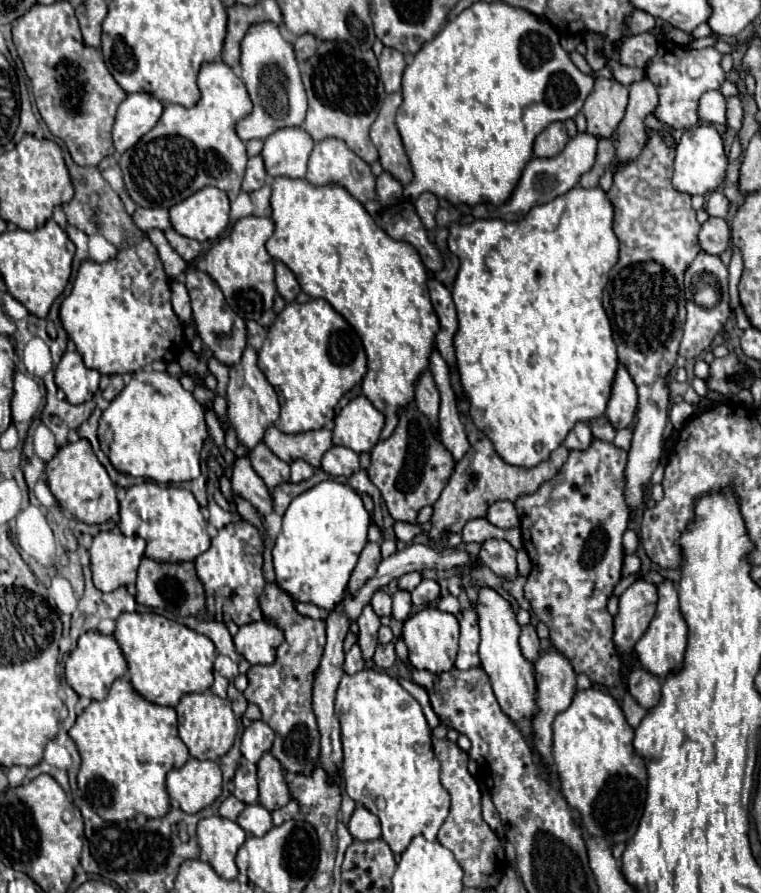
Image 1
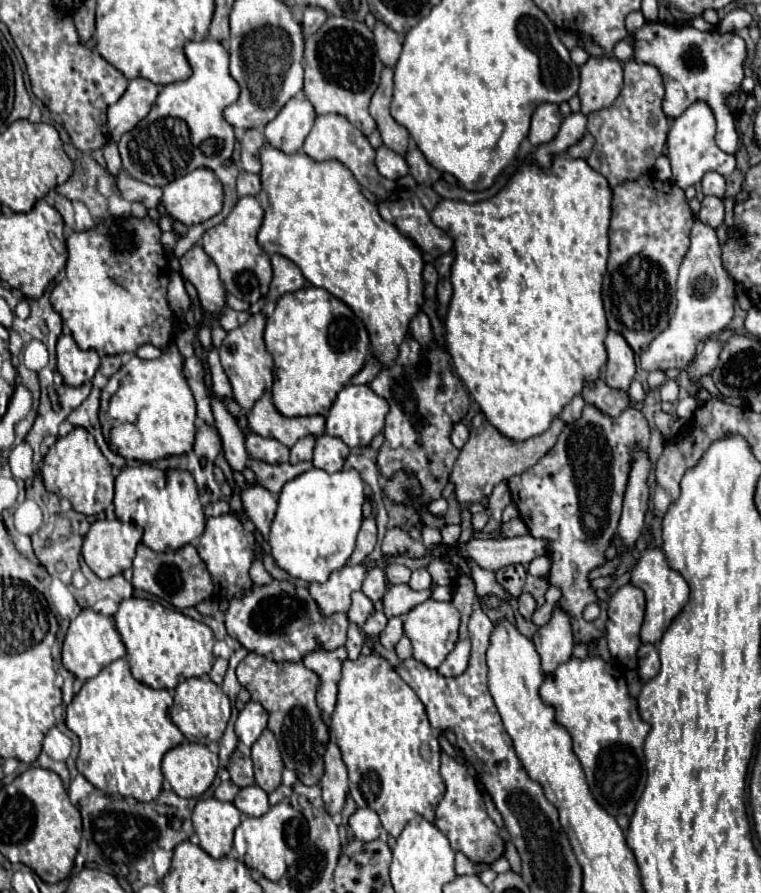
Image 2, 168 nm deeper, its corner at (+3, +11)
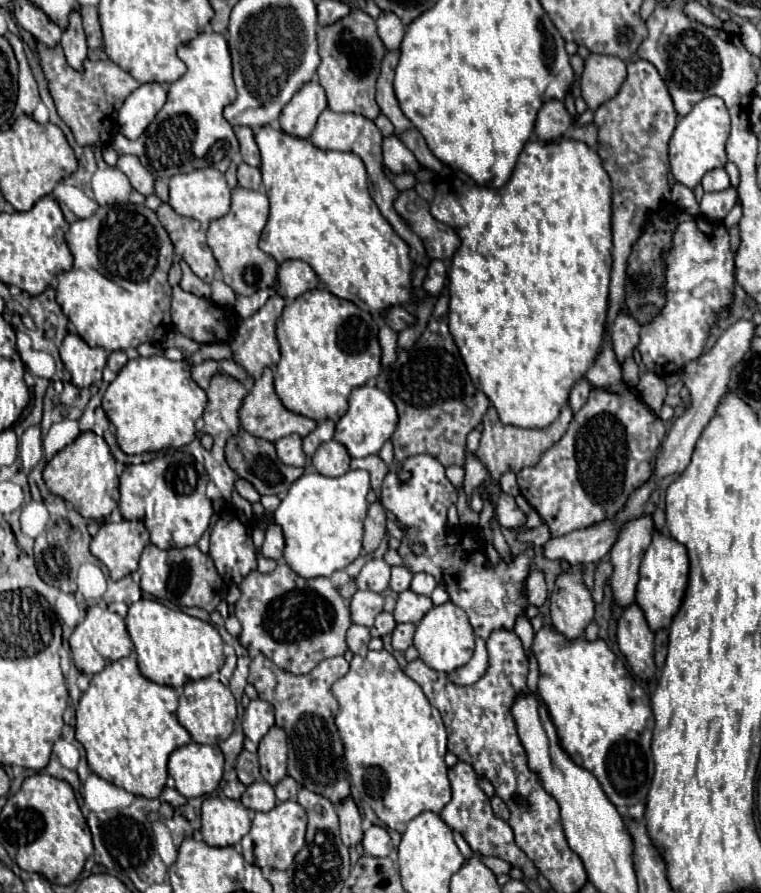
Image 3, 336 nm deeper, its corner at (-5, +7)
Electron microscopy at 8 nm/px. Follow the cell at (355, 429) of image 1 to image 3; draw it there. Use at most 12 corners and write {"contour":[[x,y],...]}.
{"contour":[[375,385],[351,391],[335,439],[351,457],[379,453],[397,409]]}

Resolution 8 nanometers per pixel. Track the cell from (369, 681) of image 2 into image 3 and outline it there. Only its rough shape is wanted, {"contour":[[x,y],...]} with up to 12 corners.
{"contour":[[387,651],[333,685],[355,799],[397,833],[451,801],[447,731]]}

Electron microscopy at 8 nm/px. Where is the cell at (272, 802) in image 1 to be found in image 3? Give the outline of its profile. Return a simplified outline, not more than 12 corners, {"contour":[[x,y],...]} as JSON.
{"contour":[[271,727],[259,743],[263,779],[287,777],[287,737]]}

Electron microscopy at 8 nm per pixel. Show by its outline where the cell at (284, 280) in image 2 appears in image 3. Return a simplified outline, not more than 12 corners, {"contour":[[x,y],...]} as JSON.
{"contour":[[303,261],[279,265],[277,293],[293,301],[319,285]]}

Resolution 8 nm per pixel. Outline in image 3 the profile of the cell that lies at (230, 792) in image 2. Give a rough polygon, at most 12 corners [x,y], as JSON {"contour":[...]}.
{"contour":[[239,779],[227,781],[223,793],[229,799],[241,799],[245,785]]}

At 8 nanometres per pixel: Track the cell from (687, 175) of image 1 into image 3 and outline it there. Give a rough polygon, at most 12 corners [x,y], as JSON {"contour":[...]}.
{"contour":[[719,97],[679,117],[673,177],[697,187],[725,167],[729,113]]}

